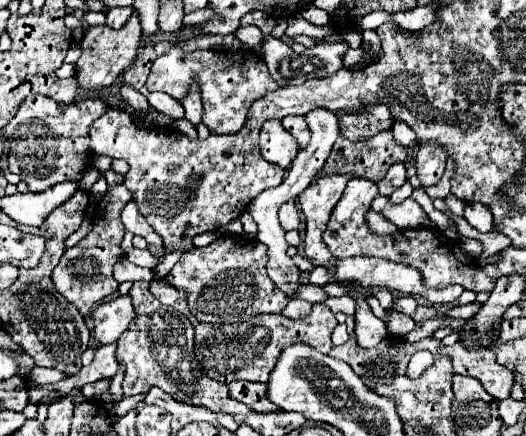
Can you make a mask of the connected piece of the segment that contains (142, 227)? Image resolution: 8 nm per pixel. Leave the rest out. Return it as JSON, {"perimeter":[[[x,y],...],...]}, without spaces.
{"perimeter":[[[133,200],[123,208],[123,212],[121,212],[121,222],[125,224],[125,230],[127,230],[127,232],[143,236],[151,248],[161,248],[161,236],[159,236],[159,234],[147,224],[147,220],[139,214],[139,210],[137,210],[137,206],[135,206]]]}

